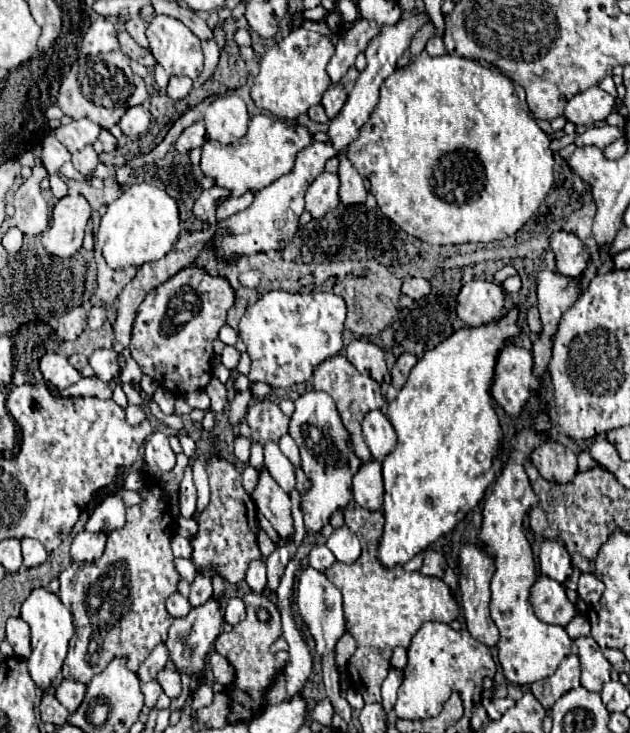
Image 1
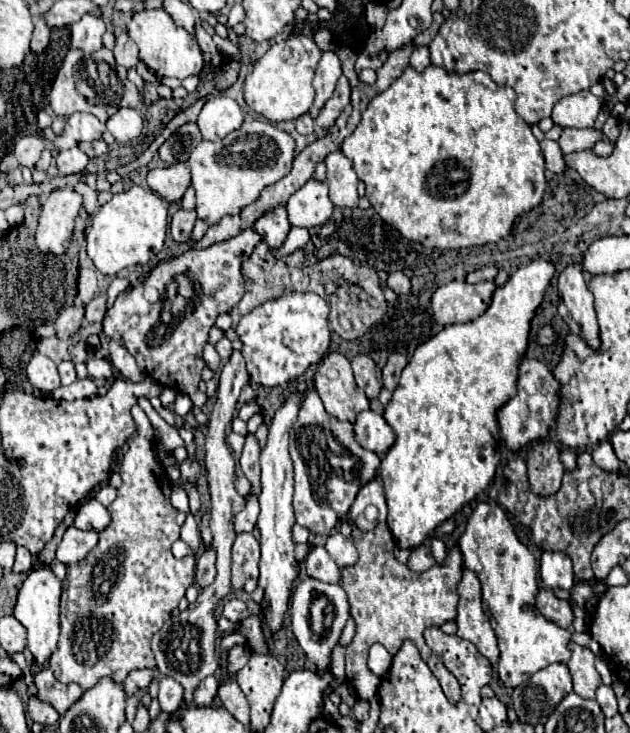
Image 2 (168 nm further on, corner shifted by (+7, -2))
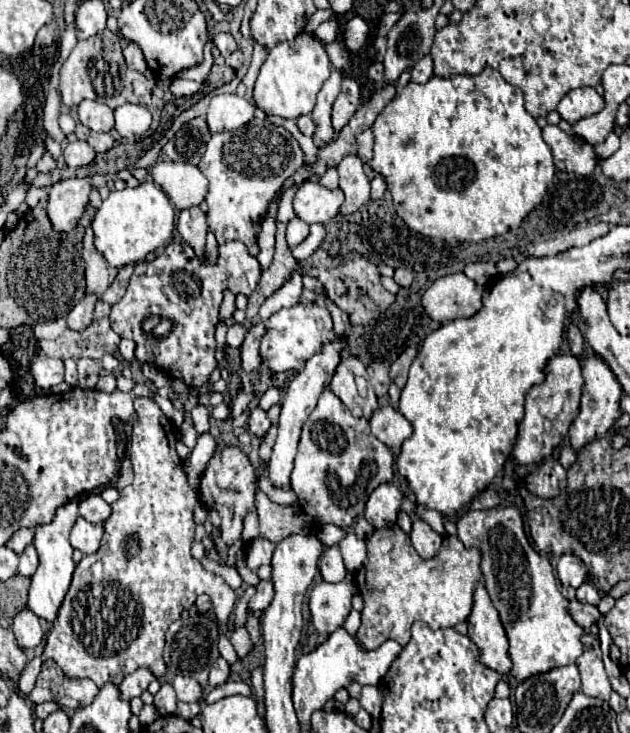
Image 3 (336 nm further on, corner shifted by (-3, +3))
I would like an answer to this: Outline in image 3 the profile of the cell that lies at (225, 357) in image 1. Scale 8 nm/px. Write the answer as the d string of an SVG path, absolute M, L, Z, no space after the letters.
M240 324L230 326L228 332L226 332L226 344L230 348L240 348L242 346L242 340L244 340L244 334L246 334L246 330Z

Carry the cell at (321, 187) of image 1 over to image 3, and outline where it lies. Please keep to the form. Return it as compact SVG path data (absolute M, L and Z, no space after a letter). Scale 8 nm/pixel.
M306 182L294 194L296 216L308 224L314 222L328 224L338 214L342 202L344 202L344 194L340 188L328 190L318 182Z

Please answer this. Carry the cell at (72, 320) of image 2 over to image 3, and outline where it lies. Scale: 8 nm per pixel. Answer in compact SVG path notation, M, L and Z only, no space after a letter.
M94 294L84 296L84 298L82 298L82 300L68 312L68 316L66 316L66 324L68 324L68 328L82 332L86 326L90 326L96 300L98 300L98 298L96 298Z

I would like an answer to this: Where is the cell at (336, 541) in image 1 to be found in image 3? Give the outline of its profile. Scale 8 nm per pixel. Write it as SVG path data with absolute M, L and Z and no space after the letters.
M348 532L340 542L338 548L344 556L344 562L350 572L360 570L366 564L366 544L362 538L358 538L354 532Z

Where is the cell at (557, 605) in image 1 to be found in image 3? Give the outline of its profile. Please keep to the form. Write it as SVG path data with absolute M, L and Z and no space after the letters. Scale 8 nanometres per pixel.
M576 598L568 602L568 614L572 616L572 620L576 624L580 624L584 630L588 630L598 618L600 618L600 612L596 606L590 606L590 604L580 604Z

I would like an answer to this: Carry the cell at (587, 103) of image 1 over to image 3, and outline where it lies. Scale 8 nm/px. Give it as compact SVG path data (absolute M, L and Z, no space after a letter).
M576 88L576 90L570 90L558 104L558 114L574 124L582 118L588 118L588 116L594 116L602 110L604 106L604 100L602 96L594 90L594 88Z

